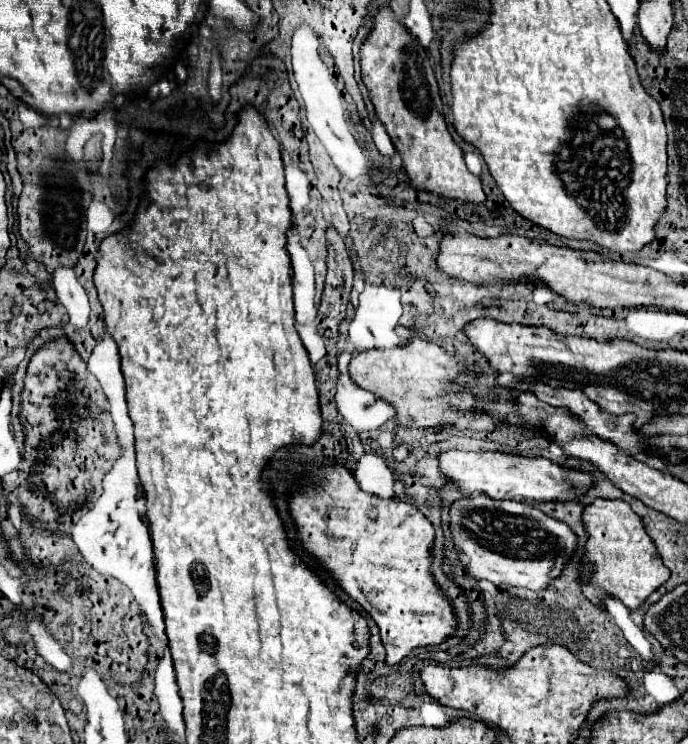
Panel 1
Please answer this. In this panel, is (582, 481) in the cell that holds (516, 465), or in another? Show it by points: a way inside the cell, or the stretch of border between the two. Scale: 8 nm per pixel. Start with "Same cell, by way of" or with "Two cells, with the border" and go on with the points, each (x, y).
Same cell, by way of (536, 476), (547, 482)

